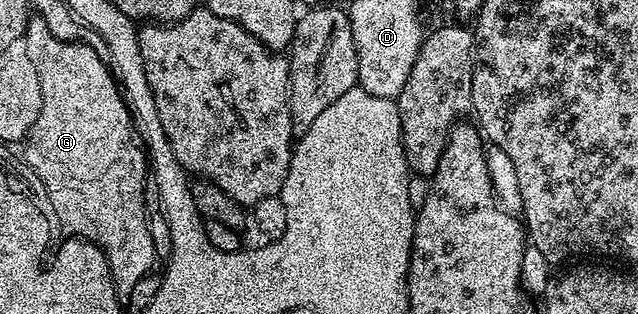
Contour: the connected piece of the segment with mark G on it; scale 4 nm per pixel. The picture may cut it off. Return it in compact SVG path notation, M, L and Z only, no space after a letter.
M30 17L27 43L41 77L42 108L37 122L24 139L24 161L33 162L28 168L30 170L37 166L34 174L38 170L45 174L45 181L39 186L49 197L53 213L62 217L61 223L69 226L69 230L81 231L81 234L88 234L95 240L109 262L114 288L119 295L126 296L144 280L157 254L149 222L145 219L147 155L135 137L129 107L125 105L117 79L106 59L95 56L95 52L81 42L64 42L51 36L51 28L47 28L44 17Z

